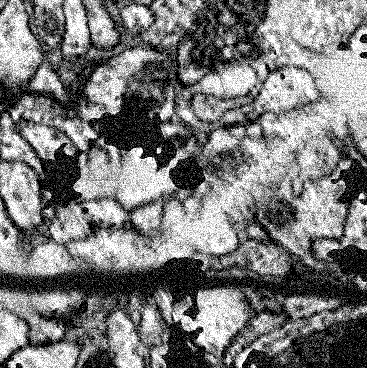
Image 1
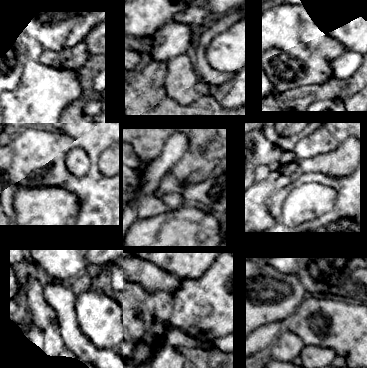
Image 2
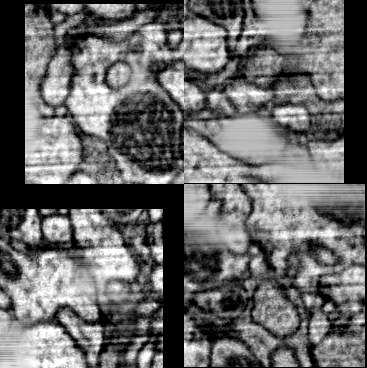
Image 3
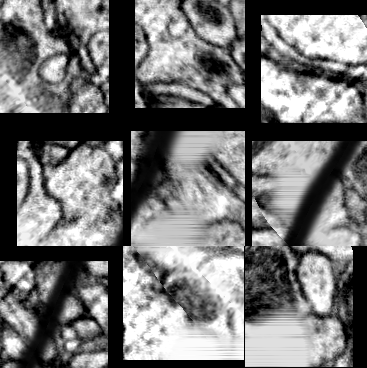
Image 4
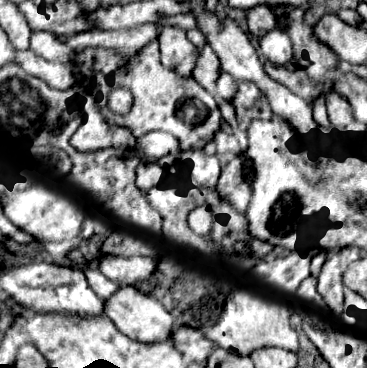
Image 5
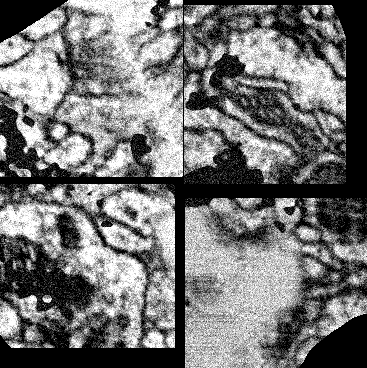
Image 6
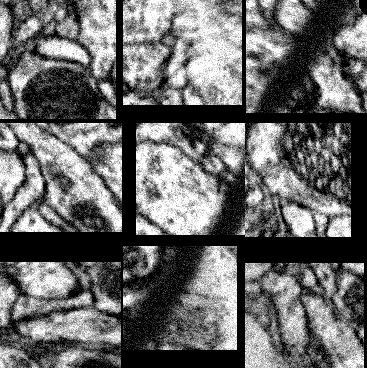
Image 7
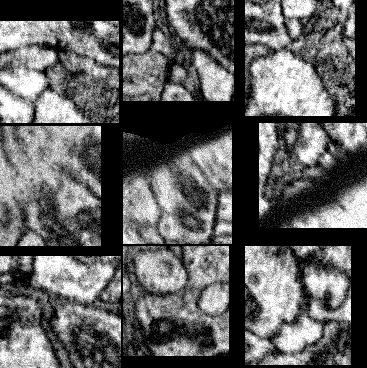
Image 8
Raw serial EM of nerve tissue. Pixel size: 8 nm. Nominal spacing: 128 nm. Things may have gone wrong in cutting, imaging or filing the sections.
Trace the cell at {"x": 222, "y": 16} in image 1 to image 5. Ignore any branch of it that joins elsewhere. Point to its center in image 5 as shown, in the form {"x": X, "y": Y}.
{"x": 163, "y": 102}

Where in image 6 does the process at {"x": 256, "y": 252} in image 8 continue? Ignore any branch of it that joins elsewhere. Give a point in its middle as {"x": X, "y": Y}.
{"x": 208, "y": 155}

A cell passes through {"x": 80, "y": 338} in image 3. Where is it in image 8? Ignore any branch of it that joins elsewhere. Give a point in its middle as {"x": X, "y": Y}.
{"x": 222, "y": 157}

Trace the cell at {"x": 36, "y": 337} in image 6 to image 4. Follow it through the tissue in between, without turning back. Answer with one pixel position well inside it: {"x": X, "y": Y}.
{"x": 86, "y": 328}

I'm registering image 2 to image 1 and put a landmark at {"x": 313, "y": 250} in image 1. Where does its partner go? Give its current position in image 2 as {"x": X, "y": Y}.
{"x": 230, "y": 55}

